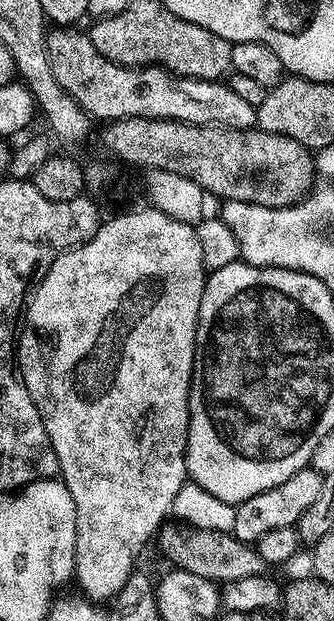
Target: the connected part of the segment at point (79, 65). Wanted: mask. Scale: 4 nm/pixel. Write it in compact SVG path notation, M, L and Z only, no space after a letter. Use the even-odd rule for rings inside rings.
M54 29L47 34L46 48L56 81L95 120L113 121L128 117L175 119L181 123L213 123L215 127L248 129L256 123L256 109L248 105L225 82L183 79L161 67L134 70L104 57L92 45L85 30Z

